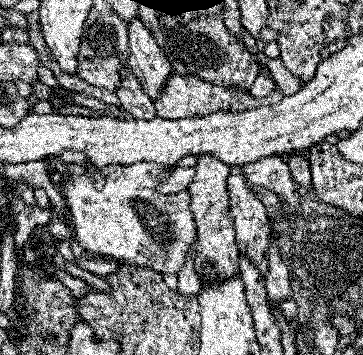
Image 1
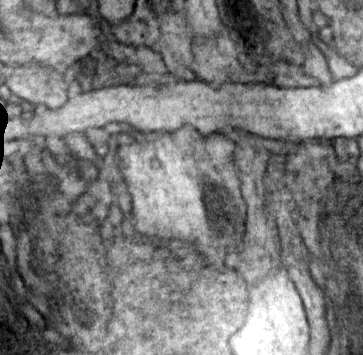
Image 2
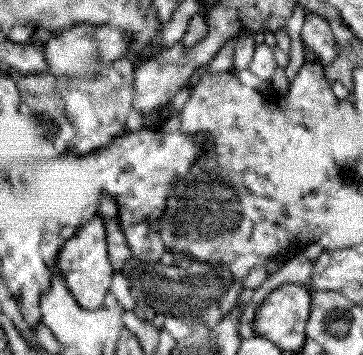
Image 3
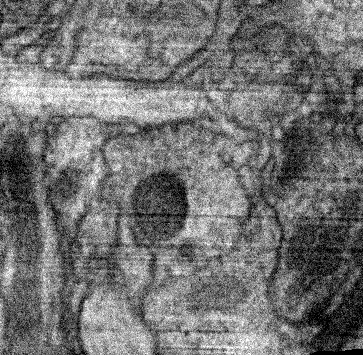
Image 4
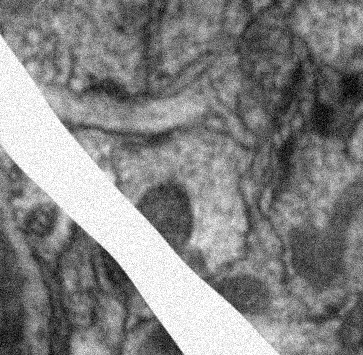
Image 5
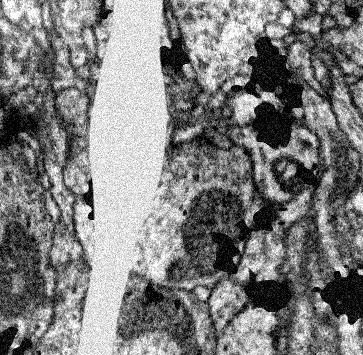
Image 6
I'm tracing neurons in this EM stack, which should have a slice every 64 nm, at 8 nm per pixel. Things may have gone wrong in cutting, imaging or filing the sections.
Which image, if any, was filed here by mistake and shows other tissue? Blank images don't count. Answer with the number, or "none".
3

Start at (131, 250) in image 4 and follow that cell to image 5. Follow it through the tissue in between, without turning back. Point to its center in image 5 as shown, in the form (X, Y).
(110, 318)

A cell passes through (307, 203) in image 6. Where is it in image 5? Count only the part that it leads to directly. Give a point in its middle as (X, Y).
(49, 257)

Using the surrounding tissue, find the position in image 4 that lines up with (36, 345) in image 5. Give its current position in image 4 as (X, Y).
(47, 314)

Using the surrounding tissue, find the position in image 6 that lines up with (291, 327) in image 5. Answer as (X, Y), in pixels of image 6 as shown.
(70, 352)

